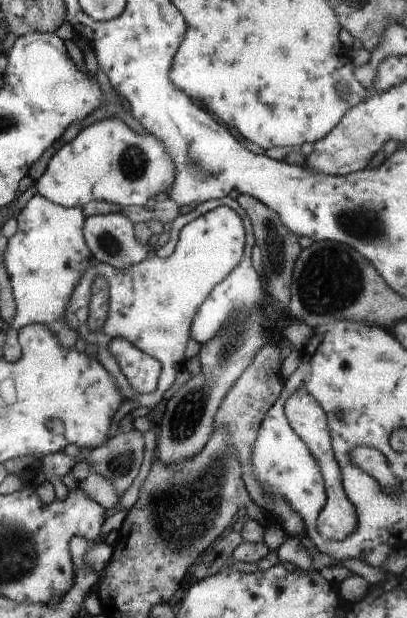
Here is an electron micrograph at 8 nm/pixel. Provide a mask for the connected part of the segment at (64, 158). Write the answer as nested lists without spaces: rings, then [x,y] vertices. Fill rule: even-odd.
[[[109,117],[84,126],[69,143],[60,147],[49,161],[43,175],[34,183],[37,195],[61,207],[83,207],[94,199],[116,206],[142,207],[159,193],[168,193],[175,181],[175,165],[165,147],[151,133],[135,133],[121,118]]]

